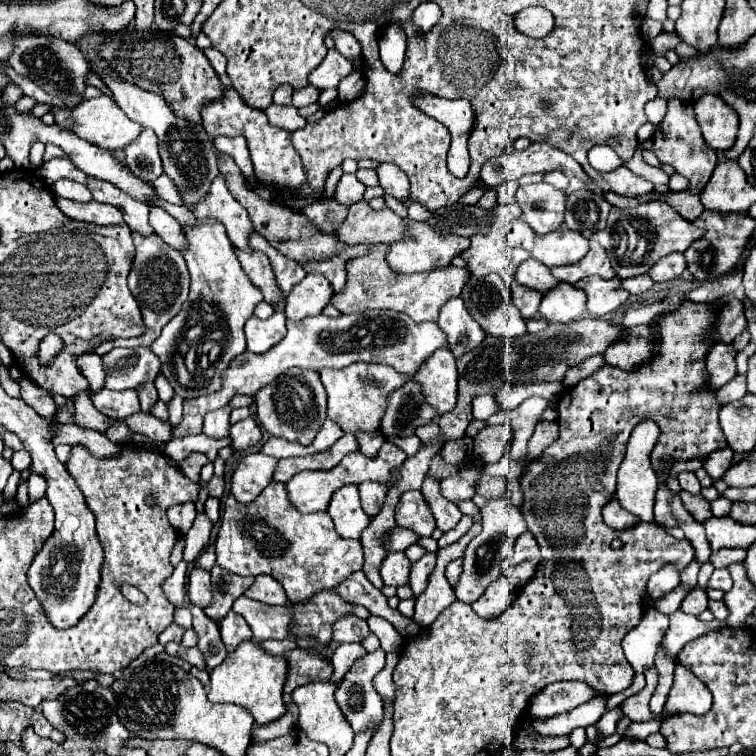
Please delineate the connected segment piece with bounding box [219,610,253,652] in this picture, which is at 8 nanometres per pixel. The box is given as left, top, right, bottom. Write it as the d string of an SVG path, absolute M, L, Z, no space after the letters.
M233 610L219 622L219 628L221 628L221 638L227 646L227 650L235 650L239 646L239 642L243 640L251 640L251 628L247 626L245 618L235 614Z

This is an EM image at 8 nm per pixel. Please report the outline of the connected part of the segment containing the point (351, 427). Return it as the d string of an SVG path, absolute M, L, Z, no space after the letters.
M355 362L347 368L341 370L331 370L325 368L319 372L321 380L325 384L327 396L329 396L329 406L327 406L327 416L339 424L343 432L377 432L381 426L381 418L387 408L387 398L393 390L401 388L405 382L409 382L407 374L401 374L393 370L391 366L381 366L381 364L367 364L367 362Z

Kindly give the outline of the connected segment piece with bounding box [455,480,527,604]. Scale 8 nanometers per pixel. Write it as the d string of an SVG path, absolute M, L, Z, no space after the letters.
M509 480L507 494L503 494L501 498L487 500L487 504L481 508L483 530L479 536L475 536L469 542L465 556L463 556L463 574L459 578L459 584L455 586L455 596L459 602L473 604L477 598L481 598L481 594L487 590L487 586L497 576L501 576L501 562L513 554L515 540L527 530L527 524L525 524L525 518L521 512L521 504L515 504L515 500L511 498L513 488L519 488L519 480Z

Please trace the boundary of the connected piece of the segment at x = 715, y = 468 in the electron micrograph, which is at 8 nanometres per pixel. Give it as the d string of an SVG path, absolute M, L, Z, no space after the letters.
M727 446L723 450L717 450L713 454L709 454L705 460L703 460L703 466L705 470L709 472L709 476L713 480L717 480L719 476L723 476L725 470L729 470L729 466L733 464L733 458L735 458L735 452Z

